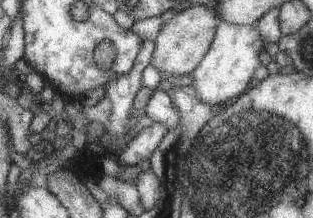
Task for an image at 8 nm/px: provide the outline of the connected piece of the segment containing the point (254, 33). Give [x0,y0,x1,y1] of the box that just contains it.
[191,21,264,105]

